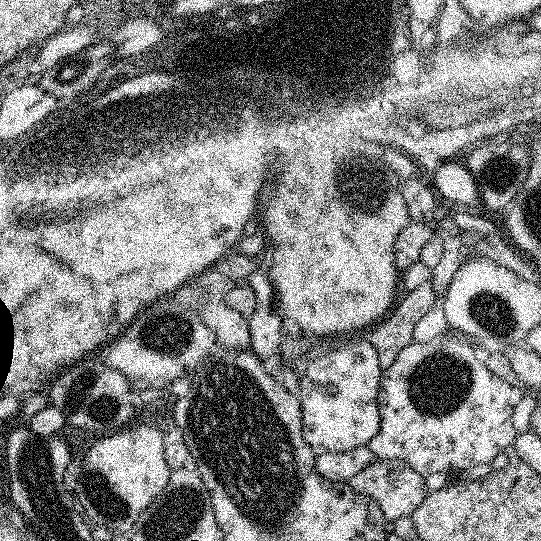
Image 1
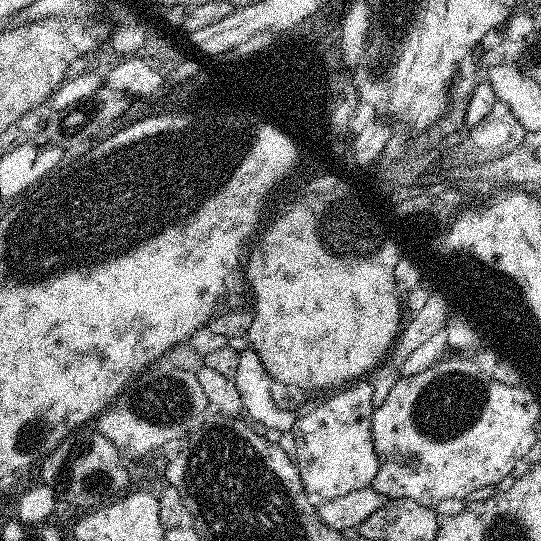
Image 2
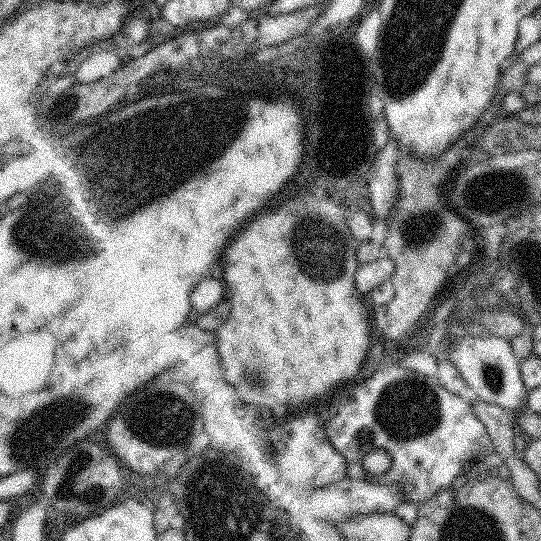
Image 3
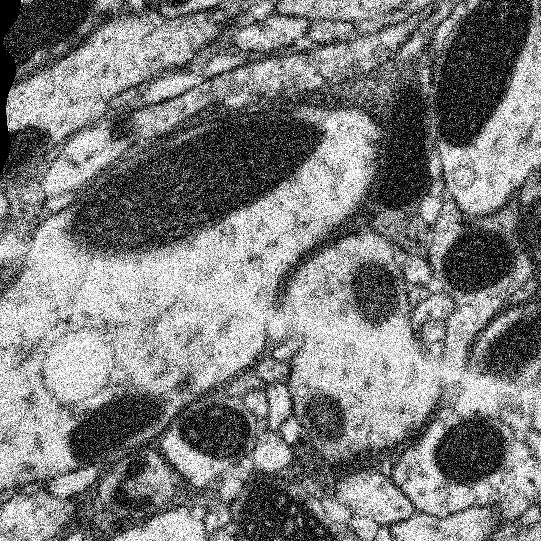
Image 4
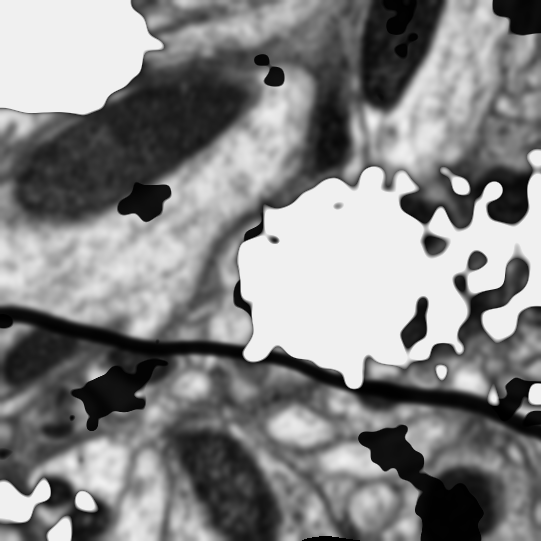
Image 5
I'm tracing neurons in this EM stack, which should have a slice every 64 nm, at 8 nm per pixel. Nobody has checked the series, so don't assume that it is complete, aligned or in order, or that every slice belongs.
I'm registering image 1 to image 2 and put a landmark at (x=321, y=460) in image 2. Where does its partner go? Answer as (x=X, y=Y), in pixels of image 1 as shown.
(x=329, y=413)

